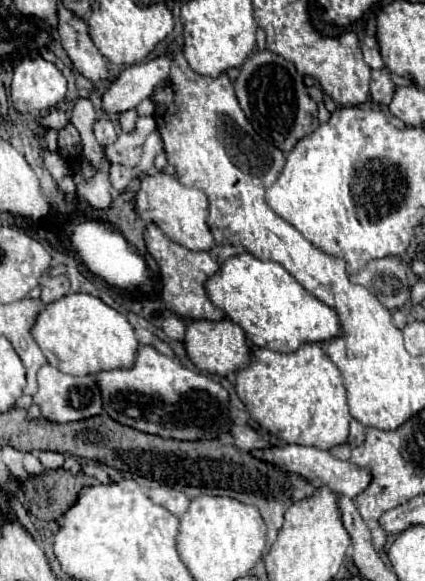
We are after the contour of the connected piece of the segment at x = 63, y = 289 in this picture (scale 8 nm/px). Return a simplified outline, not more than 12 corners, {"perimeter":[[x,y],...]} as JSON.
{"perimeter":[[65,276],[49,278],[43,284],[41,302],[49,304],[71,294]]}

